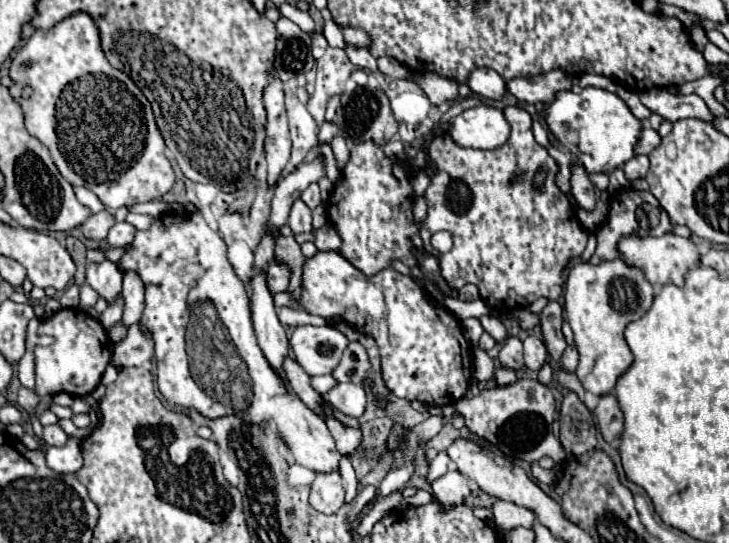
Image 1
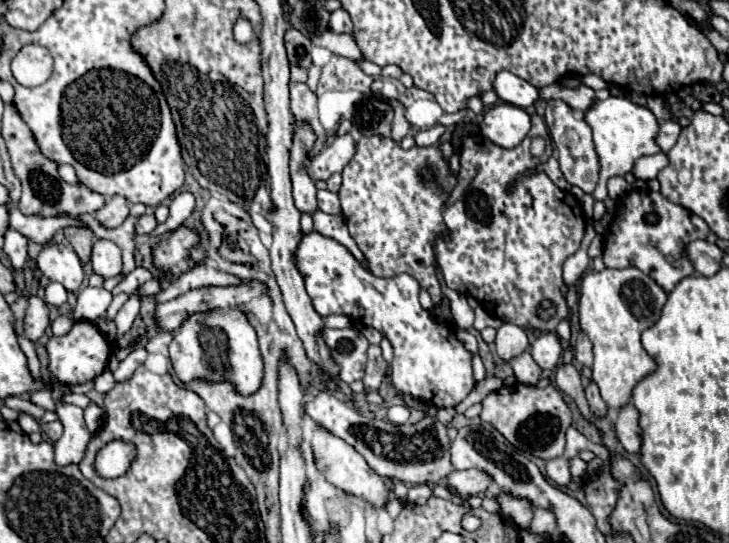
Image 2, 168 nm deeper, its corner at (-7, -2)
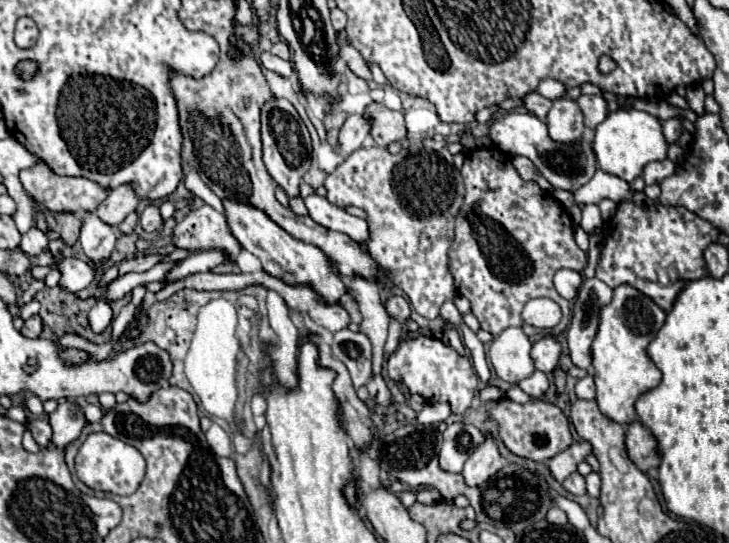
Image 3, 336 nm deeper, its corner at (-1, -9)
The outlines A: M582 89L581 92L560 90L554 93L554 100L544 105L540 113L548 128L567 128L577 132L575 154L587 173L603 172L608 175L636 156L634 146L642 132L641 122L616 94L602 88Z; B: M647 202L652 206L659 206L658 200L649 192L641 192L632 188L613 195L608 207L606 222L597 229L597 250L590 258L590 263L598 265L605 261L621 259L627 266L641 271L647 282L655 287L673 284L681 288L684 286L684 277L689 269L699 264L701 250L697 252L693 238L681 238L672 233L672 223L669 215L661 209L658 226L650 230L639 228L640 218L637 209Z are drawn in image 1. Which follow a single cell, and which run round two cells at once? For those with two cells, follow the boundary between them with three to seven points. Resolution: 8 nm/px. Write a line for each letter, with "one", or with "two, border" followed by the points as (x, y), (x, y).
A: one
B: two, border (671, 232), (657, 236), (625, 234), (616, 244), (618, 258)

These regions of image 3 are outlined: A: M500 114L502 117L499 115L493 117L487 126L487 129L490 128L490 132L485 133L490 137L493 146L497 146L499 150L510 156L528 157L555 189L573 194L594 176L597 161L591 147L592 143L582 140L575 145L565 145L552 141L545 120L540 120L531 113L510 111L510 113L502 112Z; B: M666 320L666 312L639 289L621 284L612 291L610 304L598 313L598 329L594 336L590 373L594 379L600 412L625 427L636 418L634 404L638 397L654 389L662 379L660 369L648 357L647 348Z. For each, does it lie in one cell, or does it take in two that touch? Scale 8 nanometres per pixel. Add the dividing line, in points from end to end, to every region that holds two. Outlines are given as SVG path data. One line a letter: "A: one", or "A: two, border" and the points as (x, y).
A: one
B: one

